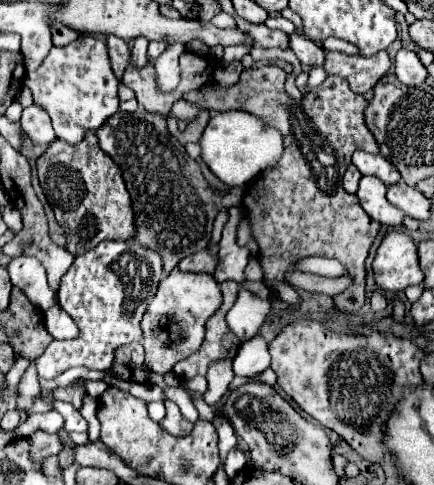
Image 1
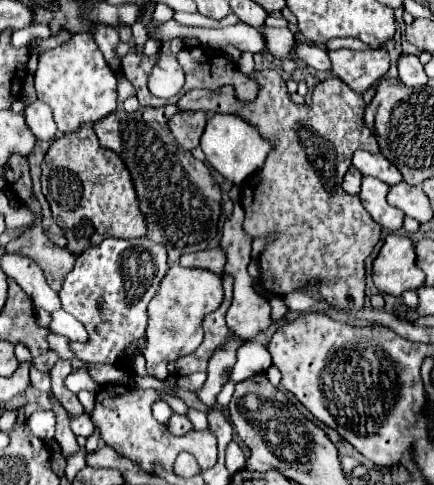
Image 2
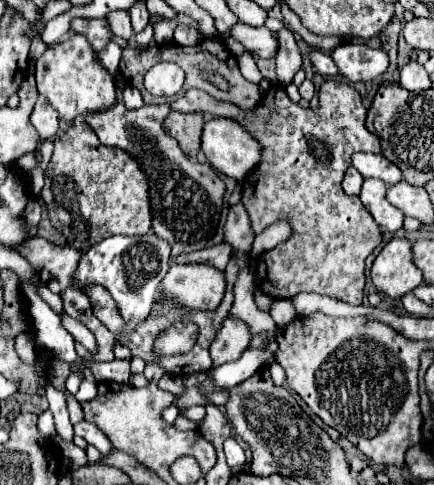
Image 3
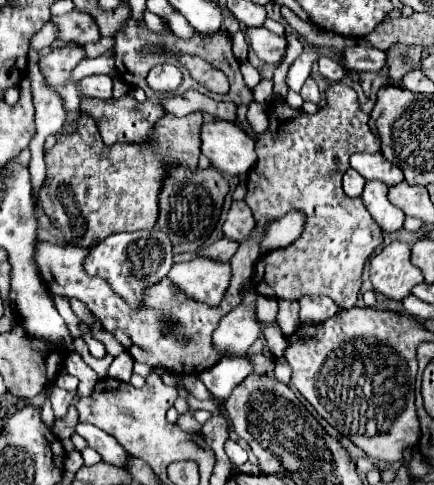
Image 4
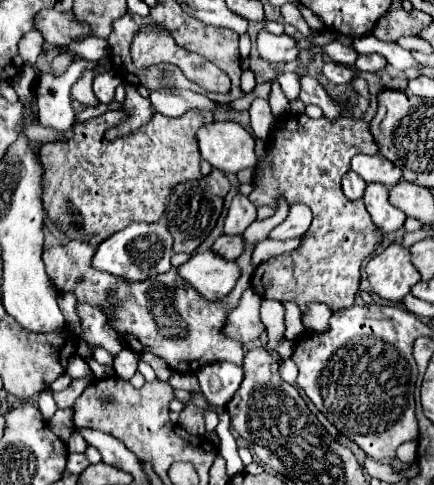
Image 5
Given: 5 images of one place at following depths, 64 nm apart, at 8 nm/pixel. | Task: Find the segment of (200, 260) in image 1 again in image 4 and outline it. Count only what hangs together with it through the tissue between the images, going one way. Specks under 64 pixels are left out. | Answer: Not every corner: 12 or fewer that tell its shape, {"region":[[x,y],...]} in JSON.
{"region":[[220,238],[208,248],[192,254],[178,254],[174,262],[186,262],[196,256],[208,256],[228,262],[238,250],[238,242]]}

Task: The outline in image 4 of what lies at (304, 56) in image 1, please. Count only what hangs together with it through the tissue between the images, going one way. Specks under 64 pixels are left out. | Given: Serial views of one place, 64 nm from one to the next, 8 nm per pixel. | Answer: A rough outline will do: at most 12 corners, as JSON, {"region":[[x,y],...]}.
{"region":[[320,56],[320,74],[340,82],[348,70],[330,56]]}

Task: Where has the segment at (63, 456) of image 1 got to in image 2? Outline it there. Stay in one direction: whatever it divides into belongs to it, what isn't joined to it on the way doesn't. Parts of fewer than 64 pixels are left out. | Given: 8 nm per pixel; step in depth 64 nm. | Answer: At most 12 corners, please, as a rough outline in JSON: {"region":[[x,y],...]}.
{"region":[[50,394],[56,412],[56,442],[64,456],[80,450],[64,406]]}

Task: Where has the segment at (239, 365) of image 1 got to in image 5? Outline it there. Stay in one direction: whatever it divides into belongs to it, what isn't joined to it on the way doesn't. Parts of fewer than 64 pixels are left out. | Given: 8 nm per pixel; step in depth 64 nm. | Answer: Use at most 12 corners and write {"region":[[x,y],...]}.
{"region":[[214,362],[196,372],[202,396],[222,408],[232,400],[244,370]]}

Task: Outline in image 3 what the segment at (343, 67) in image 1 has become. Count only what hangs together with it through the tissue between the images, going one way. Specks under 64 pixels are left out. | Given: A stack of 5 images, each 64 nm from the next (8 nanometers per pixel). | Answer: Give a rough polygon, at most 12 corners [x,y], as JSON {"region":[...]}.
{"region":[[342,44],[332,58],[348,82],[376,80],[388,54]]}

